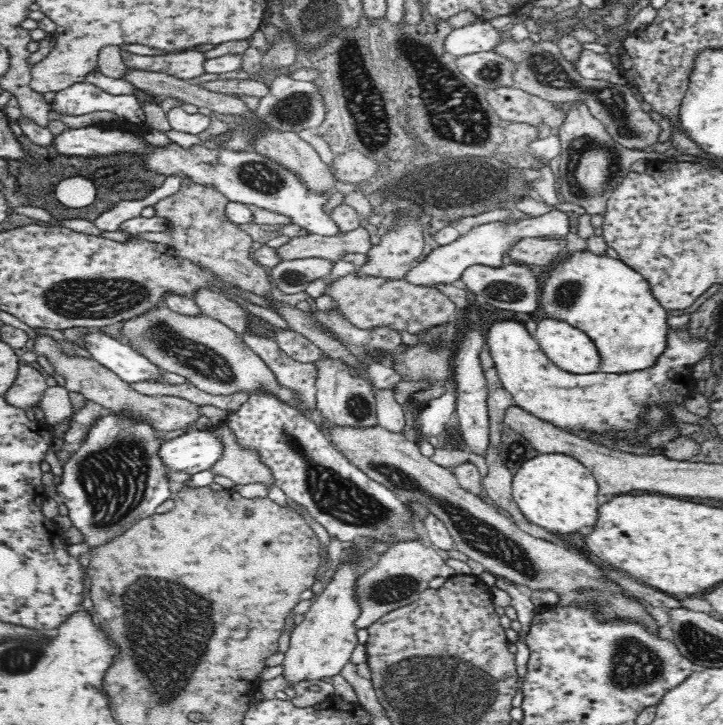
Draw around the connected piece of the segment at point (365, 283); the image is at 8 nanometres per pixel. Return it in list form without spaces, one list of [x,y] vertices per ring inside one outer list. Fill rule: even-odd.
[[[357,271],[326,285],[324,294],[332,297],[342,315],[357,328],[390,328],[417,336],[428,328],[452,322],[458,309],[456,303],[436,287],[416,286],[405,278],[386,280],[375,276],[358,276]]]

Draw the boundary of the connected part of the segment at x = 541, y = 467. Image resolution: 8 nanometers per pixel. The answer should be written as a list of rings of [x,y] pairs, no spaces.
[[[539,454],[526,460],[512,481],[512,496],[520,511],[530,522],[556,534],[570,534],[596,524],[598,491],[598,483],[588,468],[564,454]]]

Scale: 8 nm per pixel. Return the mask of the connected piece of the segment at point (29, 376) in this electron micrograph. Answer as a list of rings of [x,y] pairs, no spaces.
[[[21,364],[14,385],[4,396],[8,404],[28,410],[40,403],[47,390],[46,378],[32,366]]]

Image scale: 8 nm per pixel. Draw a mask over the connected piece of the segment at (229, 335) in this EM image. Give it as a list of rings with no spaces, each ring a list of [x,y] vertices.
[[[164,304],[154,307],[132,320],[122,322],[122,335],[140,355],[148,358],[158,369],[184,376],[188,383],[211,395],[230,396],[237,392],[247,395],[266,393],[298,409],[299,395],[278,383],[272,371],[226,324],[208,315],[188,316]]]

